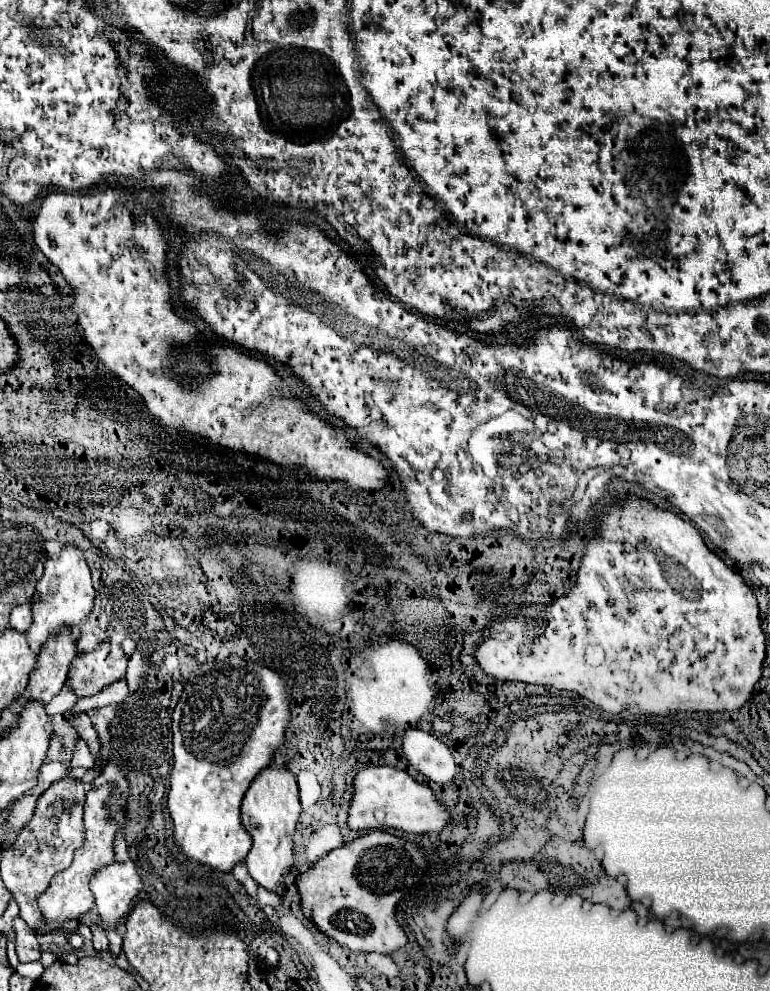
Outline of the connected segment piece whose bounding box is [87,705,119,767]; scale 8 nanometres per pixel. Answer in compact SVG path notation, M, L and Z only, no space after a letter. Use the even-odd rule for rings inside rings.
M109 705L100 709L92 709L87 712L102 743L101 754L103 757L103 767L109 762L110 755L111 736L108 732L108 724L116 716L118 706L119 705Z

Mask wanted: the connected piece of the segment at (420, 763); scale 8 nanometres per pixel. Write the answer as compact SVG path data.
M406 730L402 740L408 762L418 768L432 782L450 782L456 774L456 762L450 748L434 734L420 730Z

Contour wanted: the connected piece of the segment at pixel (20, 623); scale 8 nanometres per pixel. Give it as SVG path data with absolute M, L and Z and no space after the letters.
M30 602L28 604L22 604L22 606L16 606L10 614L10 626L16 628L16 630L28 630L32 622L32 610L30 610Z

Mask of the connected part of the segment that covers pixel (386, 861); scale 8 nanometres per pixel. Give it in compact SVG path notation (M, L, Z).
M376 830L320 858L306 874L298 874L296 886L306 918L312 918L320 932L350 950L392 954L406 946L406 932L396 920L396 906L410 888L420 892L416 902L432 898L426 884L428 876L430 862L420 844Z

